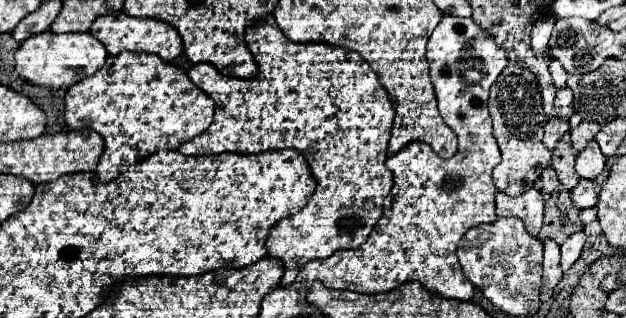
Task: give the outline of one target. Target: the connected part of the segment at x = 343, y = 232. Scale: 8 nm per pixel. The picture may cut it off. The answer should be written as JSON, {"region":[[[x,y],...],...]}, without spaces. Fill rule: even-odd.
{"region":[[[266,16],[264,20],[246,28],[246,44],[254,54],[260,72],[254,80],[240,82],[240,90],[230,88],[230,94],[216,90],[216,78],[208,78],[206,62],[190,68],[190,80],[216,102],[216,114],[206,132],[184,142],[178,150],[186,156],[196,156],[222,152],[258,154],[266,150],[294,148],[306,158],[316,180],[316,190],[298,214],[282,218],[270,228],[266,238],[268,256],[282,262],[284,276],[280,282],[288,286],[294,282],[298,270],[308,260],[328,258],[336,250],[344,248],[358,248],[368,238],[374,224],[380,220],[382,202],[392,188],[392,172],[384,166],[384,160],[394,120],[394,108],[388,92],[378,82],[378,76],[358,52],[326,44],[296,44],[280,32],[272,16]]]}

